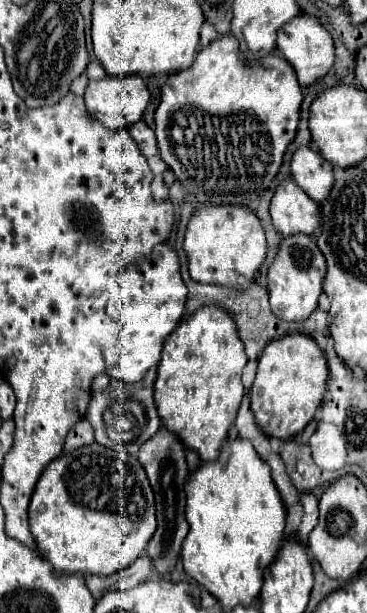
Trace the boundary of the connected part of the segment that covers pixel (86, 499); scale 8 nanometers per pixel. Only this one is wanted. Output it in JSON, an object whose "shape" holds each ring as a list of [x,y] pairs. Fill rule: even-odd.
{"shape":[[[99,443],[79,447],[49,463],[37,481],[29,505],[29,529],[35,539],[37,553],[53,565],[55,575],[83,573],[109,577],[145,553],[155,527],[157,517],[153,491],[137,457],[117,449],[107,449]]]}

